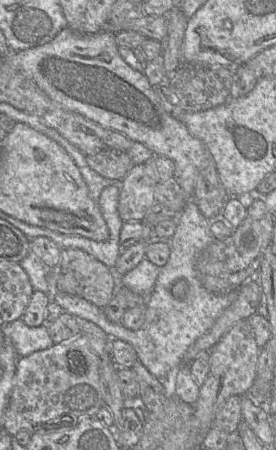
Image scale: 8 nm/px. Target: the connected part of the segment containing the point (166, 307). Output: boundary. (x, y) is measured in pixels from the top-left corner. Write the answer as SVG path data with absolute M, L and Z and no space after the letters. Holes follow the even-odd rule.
M189 199L187 201L184 209L178 214L176 223L176 231L169 240L170 256L164 266L159 267L150 262L147 258L143 258L135 268L127 272L122 277L118 277L118 284L126 287L136 294L148 297L145 323L143 327L138 330L130 330L123 326L122 323L111 322L106 317L102 308L97 307L78 295L71 295L59 291L56 287L56 272L52 271L52 268L49 268L33 251L30 251L28 255L19 262L21 267L27 273L34 291L44 292L49 296L50 302L57 303L64 311L76 317L93 322L111 339L119 339L129 343L136 351L138 360L154 377L163 383L165 386L166 397L176 395L177 374L182 366L189 366L189 364L185 364L185 353L188 348L213 326L216 319L228 306L231 305L238 293L238 289L236 289L225 294L214 294L206 290L199 279L198 272L196 270L196 257L215 239L210 233L211 221L203 216L197 204L194 202L194 199ZM179 279L186 280L189 285L187 296L184 299L176 299L171 293L173 284Z

